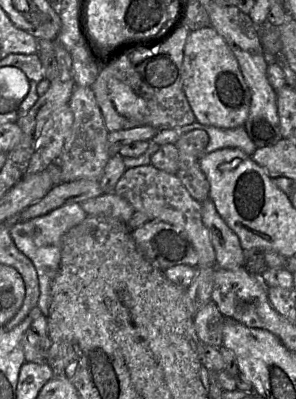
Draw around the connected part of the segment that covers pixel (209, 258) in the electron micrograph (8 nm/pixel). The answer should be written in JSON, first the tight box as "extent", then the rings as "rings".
{"extent":[114,164,216,267],"rings":[[[151,164],[126,168],[123,175],[115,185],[114,193],[127,200],[136,212],[145,214],[148,220],[163,221],[181,228],[186,233],[198,255],[197,267],[216,267],[215,251],[210,242],[209,232],[202,222],[201,203],[191,197],[175,174],[159,170]]]}

